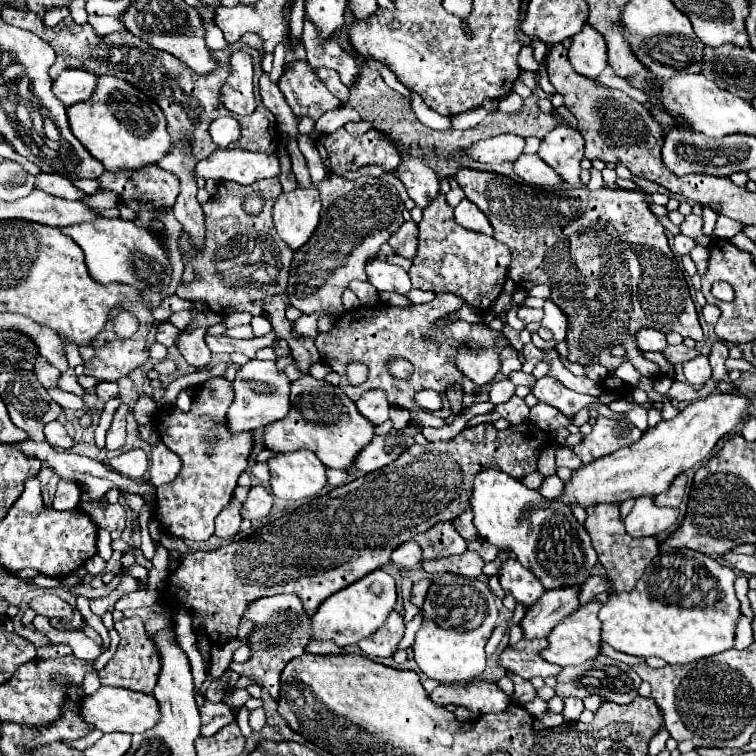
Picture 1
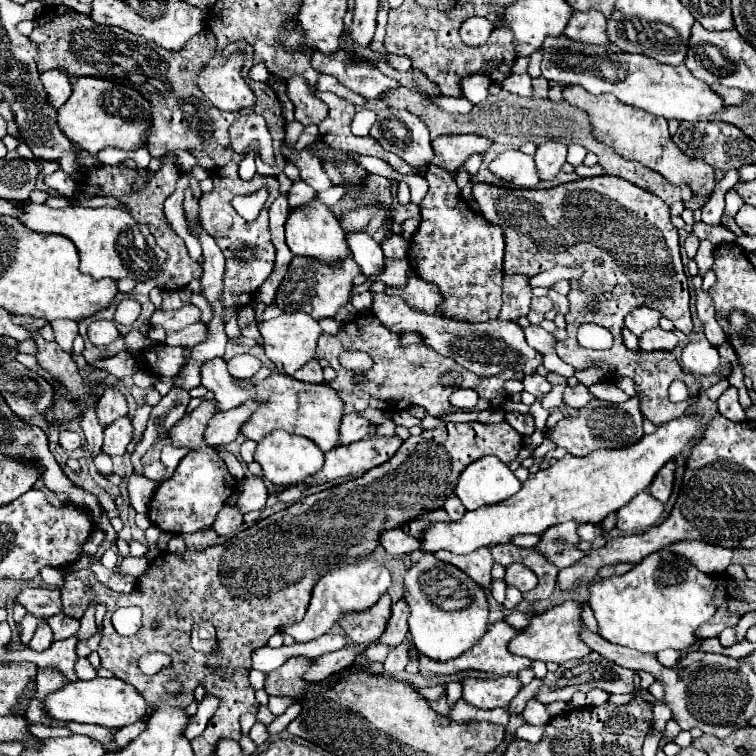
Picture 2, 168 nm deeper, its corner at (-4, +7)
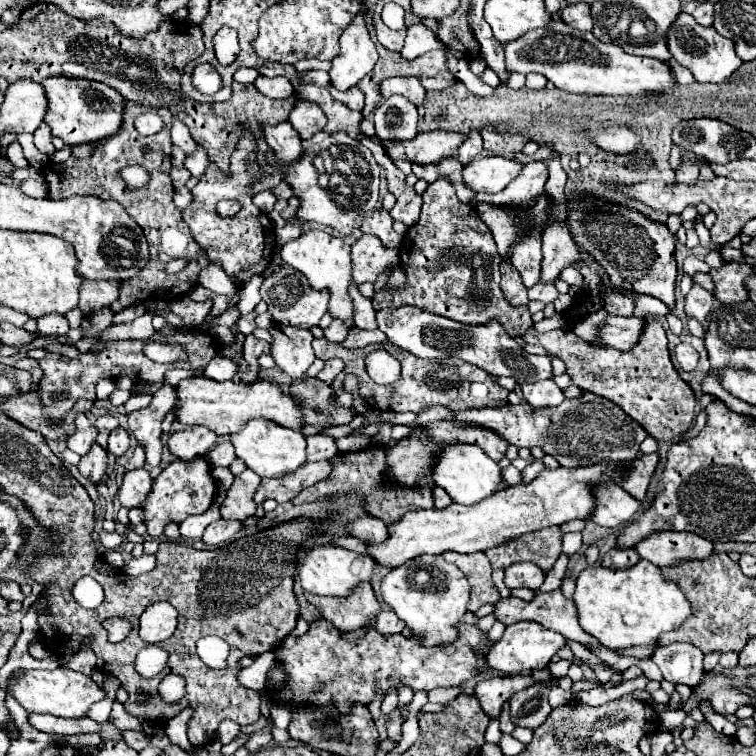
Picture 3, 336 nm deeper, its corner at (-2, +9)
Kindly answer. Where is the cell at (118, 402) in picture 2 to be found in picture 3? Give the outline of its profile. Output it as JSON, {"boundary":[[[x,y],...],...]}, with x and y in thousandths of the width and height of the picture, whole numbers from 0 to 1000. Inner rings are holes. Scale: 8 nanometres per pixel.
{"boundary":[[[132,549],[127,554],[127,565],[130,565],[130,583],[135,594],[140,594],[140,583],[143,583],[143,575],[156,565],[156,554],[151,554],[151,549]]]}

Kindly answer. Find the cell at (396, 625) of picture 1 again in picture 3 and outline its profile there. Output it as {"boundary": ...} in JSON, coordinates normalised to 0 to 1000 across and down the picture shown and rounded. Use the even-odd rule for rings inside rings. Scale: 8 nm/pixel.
{"boundary":[[[489,771],[474,774],[463,790],[421,790],[415,784],[402,784],[405,795],[415,800],[429,819],[442,824],[450,835],[471,835],[489,827],[489,819],[503,811],[503,800],[495,790]]]}

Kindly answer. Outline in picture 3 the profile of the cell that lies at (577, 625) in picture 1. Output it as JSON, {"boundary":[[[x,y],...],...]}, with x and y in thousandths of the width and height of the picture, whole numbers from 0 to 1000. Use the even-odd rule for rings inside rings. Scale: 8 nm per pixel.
{"boundary":[[[688,821],[675,829],[669,829],[667,840],[661,848],[656,848],[646,864],[643,864],[643,877],[648,885],[656,885],[667,893],[683,893],[683,890],[701,890],[706,885],[717,885],[728,877],[728,869],[735,866],[741,856],[746,856],[749,848],[741,837],[733,837],[717,827],[709,827],[704,821]]]}

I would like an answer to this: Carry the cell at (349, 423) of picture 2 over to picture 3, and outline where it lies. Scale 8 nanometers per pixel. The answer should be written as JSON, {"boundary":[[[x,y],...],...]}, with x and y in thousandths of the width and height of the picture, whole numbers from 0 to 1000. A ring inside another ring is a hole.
{"boundary":[[[410,575],[405,578],[405,610],[429,610],[447,602],[439,578],[429,575]]]}

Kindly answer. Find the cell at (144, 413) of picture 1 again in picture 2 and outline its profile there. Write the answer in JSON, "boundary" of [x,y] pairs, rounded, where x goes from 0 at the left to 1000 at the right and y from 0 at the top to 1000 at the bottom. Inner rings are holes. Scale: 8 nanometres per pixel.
{"boundary":[[[190,533],[190,536],[185,536],[185,538],[180,541],[180,549],[177,549],[177,554],[175,554],[175,562],[177,562],[177,575],[188,575],[188,573],[190,573],[198,546],[201,546],[201,538],[198,538],[196,533]]]}

